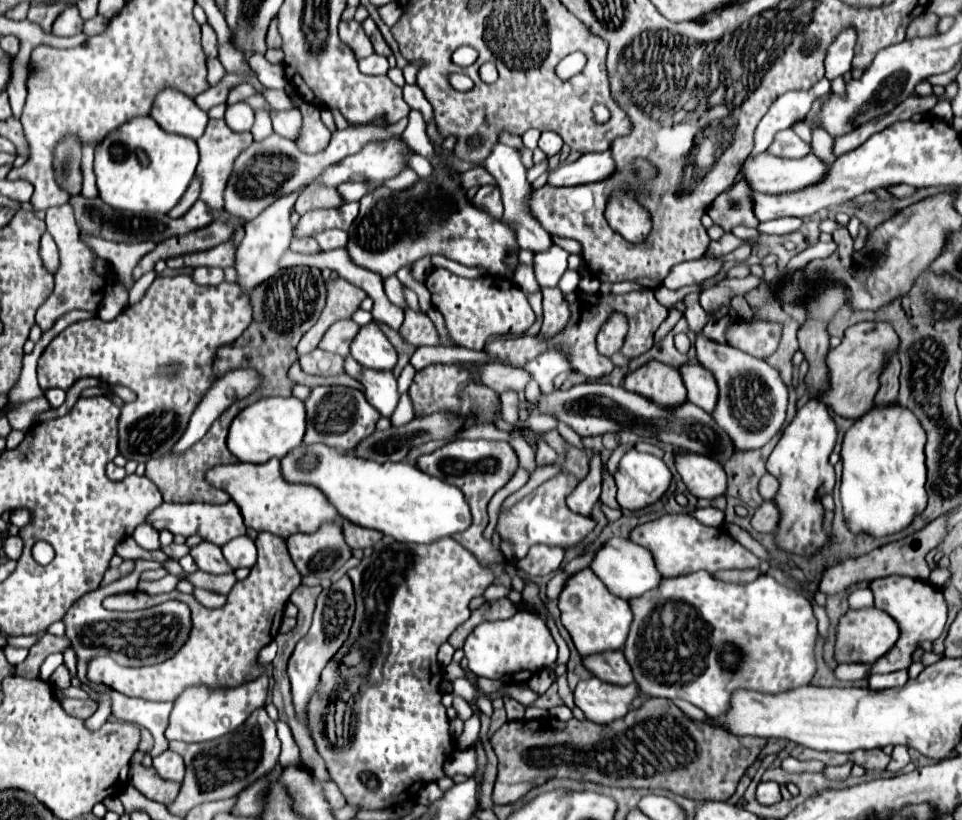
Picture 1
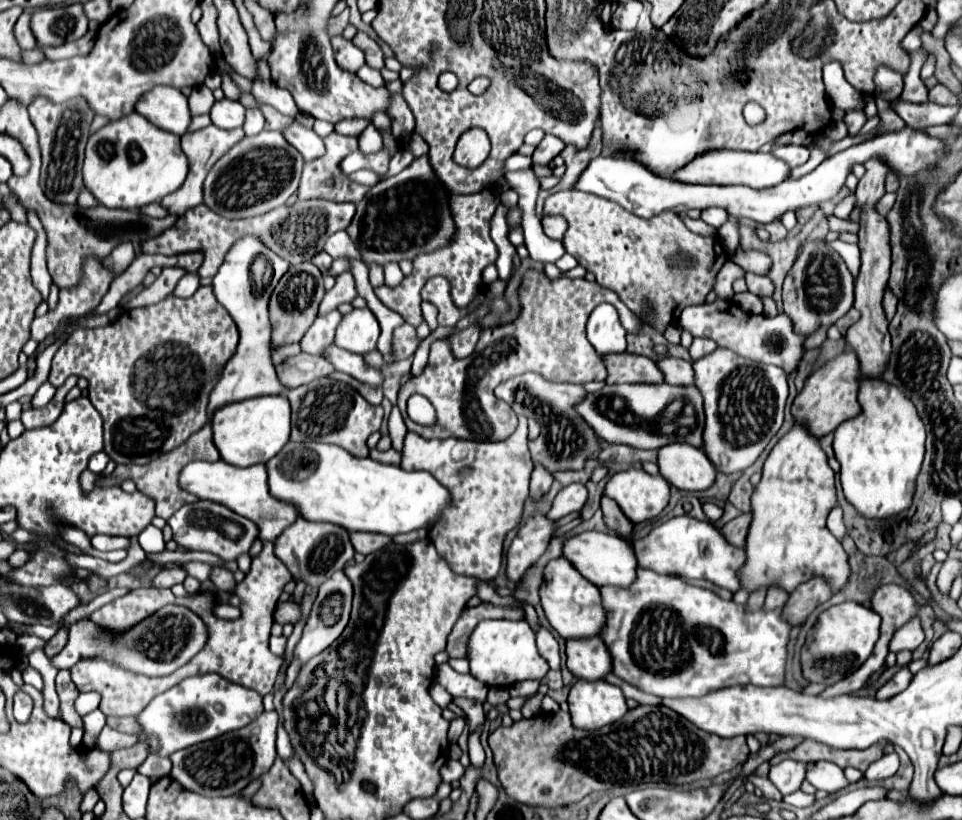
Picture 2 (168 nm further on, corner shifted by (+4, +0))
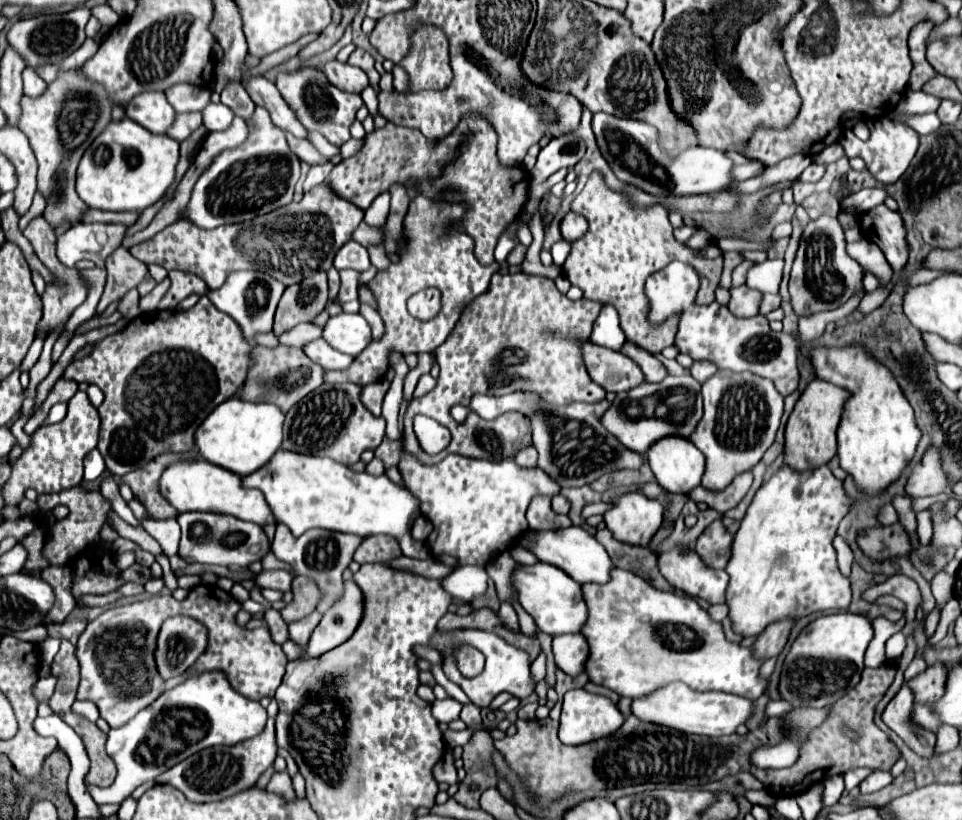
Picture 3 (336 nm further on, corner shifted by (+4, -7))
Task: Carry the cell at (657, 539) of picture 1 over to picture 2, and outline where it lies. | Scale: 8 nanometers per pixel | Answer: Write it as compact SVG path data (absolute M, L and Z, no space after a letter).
M688 515L674 517L652 529L648 537L634 541L634 551L638 565L644 569L652 569L664 575L680 575L688 579L708 579L716 587L728 589L732 593L740 589L738 569L744 565L744 551L726 543L720 531L706 521L698 521Z

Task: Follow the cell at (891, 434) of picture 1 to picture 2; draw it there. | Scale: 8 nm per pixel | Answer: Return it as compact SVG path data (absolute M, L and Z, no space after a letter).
M860 377L860 405L862 413L840 423L834 431L834 453L836 459L842 465L840 481L846 499L858 509L860 515L870 519L884 519L894 513L900 513L910 507L912 495L916 489L916 477L924 459L924 423L920 421L920 415L916 413L916 407L912 401L908 401L900 389L894 385L888 385L884 379L880 381L868 381L868 377Z

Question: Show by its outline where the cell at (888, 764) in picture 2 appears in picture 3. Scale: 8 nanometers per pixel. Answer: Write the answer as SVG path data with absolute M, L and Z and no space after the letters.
M874 770L862 784L860 784L860 792L868 794L868 792L878 792L880 788L888 786L894 780L894 776L888 770Z

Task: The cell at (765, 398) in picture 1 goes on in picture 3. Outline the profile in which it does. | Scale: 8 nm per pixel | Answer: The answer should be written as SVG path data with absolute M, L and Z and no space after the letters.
M718 370L702 384L702 398L704 416L692 434L692 444L706 456L702 486L722 490L738 474L752 470L774 442L784 410L784 396L772 380L754 372Z

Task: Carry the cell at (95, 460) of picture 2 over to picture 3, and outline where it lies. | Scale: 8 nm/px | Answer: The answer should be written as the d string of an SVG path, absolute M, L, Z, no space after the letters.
M92 450L86 458L84 458L84 480L92 482L96 478L100 478L104 474L106 466L104 466L104 458L98 450Z

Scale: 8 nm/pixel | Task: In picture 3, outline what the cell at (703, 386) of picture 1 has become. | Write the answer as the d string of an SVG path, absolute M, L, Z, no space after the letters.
M626 342L622 352L626 356L630 356L632 360L636 360L636 364L640 364L640 368L642 368L642 372L646 376L646 382L662 382L668 376L668 370L664 368L664 364L660 360L656 360L650 352L638 348L636 344Z

